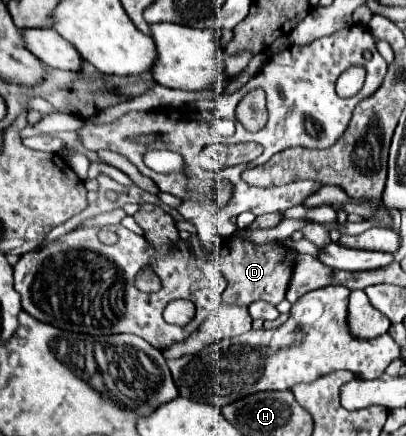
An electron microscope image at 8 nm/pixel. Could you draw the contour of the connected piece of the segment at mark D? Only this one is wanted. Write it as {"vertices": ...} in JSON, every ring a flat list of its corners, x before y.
{"vertices":[[230,235,218,253,220,269,228,281,228,287,222,299,226,303,236,303,244,307,248,307,258,299,278,305,286,297,290,279,294,275,294,261,290,259,290,253,298,253,298,251,286,247,282,241,270,241,270,243,258,245,240,235]]}

